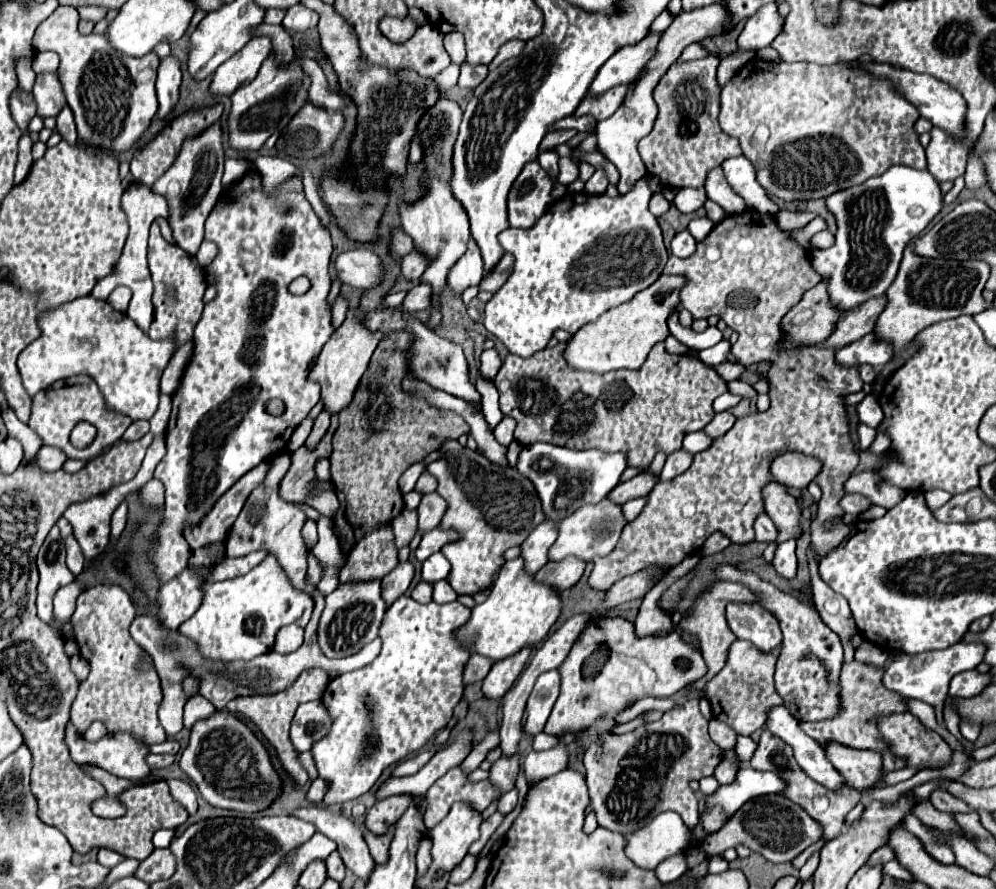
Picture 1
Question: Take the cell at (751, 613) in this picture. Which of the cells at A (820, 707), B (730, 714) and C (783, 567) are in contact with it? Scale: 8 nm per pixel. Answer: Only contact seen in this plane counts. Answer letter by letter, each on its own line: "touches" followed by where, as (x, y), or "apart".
A: touches (775, 618)
B: touches (756, 647)
C: apart

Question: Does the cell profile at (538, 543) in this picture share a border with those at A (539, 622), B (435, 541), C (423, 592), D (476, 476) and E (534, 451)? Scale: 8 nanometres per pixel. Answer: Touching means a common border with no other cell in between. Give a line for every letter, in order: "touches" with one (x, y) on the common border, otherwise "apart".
A: touches (523, 567)
B: apart
C: apart
D: touches (531, 531)
E: touches (551, 521)

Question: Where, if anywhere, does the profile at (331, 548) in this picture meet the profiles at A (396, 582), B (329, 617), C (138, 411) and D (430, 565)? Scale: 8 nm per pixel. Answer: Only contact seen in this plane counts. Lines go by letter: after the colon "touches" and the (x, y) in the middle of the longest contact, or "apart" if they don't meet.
A: apart
B: touches (332, 591)
C: apart
D: apart

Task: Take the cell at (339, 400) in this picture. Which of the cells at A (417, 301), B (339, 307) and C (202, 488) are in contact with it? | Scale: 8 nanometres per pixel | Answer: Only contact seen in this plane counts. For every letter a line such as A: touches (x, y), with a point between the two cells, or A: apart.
A: apart
B: touches (343, 321)
C: touches (312, 363)

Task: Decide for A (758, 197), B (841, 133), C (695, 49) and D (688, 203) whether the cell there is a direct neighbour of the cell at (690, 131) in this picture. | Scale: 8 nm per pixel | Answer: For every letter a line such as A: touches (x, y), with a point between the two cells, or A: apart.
A: touches (730, 158)
B: touches (721, 127)
C: touches (694, 60)
D: touches (692, 187)

